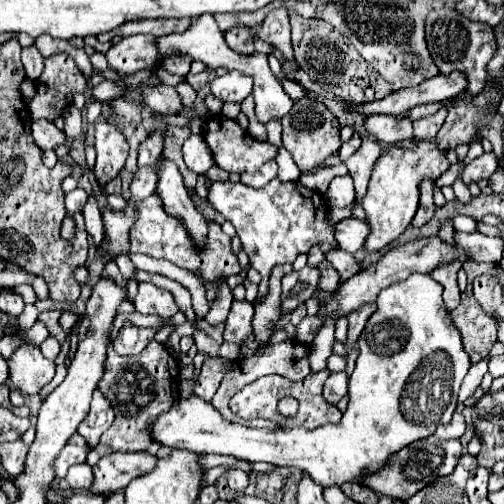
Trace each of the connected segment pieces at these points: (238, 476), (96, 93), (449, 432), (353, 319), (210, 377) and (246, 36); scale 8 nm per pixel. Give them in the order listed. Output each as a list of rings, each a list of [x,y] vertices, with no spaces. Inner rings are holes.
[[[229,470],[227,480],[229,480],[229,488],[239,494],[243,494],[245,488],[249,486],[249,476],[243,470]]]
[[[103,80],[101,84],[93,86],[93,98],[99,100],[99,102],[111,102],[113,98],[123,96],[123,94],[125,92],[119,86],[115,86],[113,82],[109,82],[109,80]]]
[[[455,412],[453,420],[449,424],[443,424],[435,430],[435,436],[443,438],[443,440],[451,440],[451,438],[461,438],[465,432],[465,420],[461,416],[461,412]]]
[[[363,304],[363,308],[357,308],[355,312],[351,312],[351,316],[347,316],[349,320],[349,336],[347,336],[347,346],[353,346],[365,326],[365,322],[369,320],[369,316],[375,312],[375,304]]]
[[[219,356],[207,358],[203,368],[201,368],[201,374],[193,386],[193,394],[209,402],[223,380],[227,364],[231,364],[231,360],[227,360],[227,358],[219,358]]]
[[[237,26],[229,32],[225,32],[225,40],[227,40],[227,46],[237,52],[237,54],[253,54],[253,36],[251,36],[251,30],[247,26]]]

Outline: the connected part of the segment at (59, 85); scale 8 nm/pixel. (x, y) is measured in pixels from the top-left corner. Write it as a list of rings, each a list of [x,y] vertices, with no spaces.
[[[65,54],[45,58],[45,70],[37,80],[37,96],[27,104],[33,120],[55,120],[71,104],[75,92],[85,92],[85,76]]]

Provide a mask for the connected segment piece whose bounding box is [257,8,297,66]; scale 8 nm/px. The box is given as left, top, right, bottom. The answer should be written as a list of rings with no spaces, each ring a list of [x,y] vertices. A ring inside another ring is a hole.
[[[277,8],[273,12],[269,12],[269,16],[265,18],[265,22],[257,28],[257,36],[267,42],[273,44],[277,50],[283,52],[283,56],[295,64],[293,60],[293,48],[291,48],[291,28],[289,28],[289,14],[287,8]]]

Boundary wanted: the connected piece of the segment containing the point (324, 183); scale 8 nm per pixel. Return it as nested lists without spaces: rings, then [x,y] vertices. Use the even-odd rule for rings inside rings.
[[[341,162],[333,166],[321,168],[315,173],[301,174],[299,180],[308,189],[323,194],[334,177],[348,174],[348,168]]]

